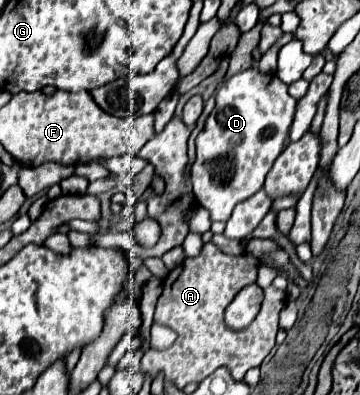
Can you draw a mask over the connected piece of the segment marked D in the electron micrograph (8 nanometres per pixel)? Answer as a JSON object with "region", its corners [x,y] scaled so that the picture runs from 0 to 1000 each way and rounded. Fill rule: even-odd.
{"region":[[[711,170],[650,190],[600,235],[600,271],[544,347],[544,408],[533,418],[544,509],[583,534],[589,559],[633,559],[661,514],[728,478],[756,413],[800,357],[817,271],[822,251],[800,235],[800,215],[761,185],[728,190]]]}

